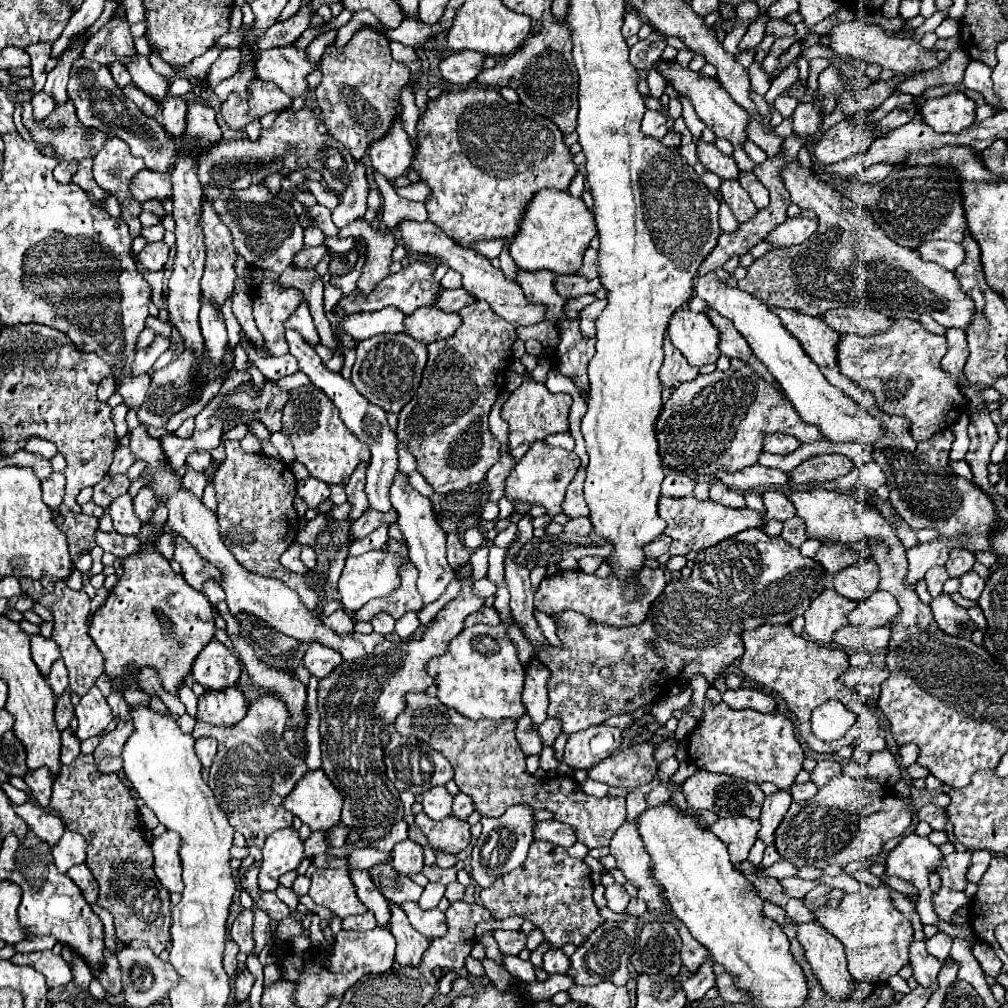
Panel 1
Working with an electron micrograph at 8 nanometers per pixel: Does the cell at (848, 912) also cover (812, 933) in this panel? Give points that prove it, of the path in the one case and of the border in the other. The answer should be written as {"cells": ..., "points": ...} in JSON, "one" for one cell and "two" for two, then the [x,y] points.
{"cells":"two","points":[[814,922],[826,927],[827,931],[832,933],[845,946],[848,970],[854,982]]}

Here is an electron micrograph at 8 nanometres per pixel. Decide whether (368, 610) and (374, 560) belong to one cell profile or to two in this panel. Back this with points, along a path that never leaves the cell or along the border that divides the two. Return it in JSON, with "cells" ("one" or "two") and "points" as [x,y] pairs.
{"cells":"two","points":[[356,612],[365,603],[371,601],[371,599],[390,595],[393,591],[396,591],[396,588],[399,588],[399,585]]}

